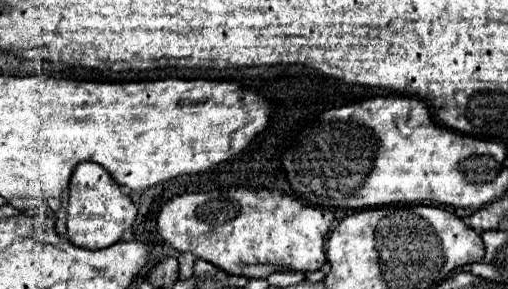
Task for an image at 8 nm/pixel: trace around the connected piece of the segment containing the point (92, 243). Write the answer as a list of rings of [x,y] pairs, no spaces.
[[[79,163],[69,183],[69,205],[67,205],[67,239],[85,249],[105,249],[117,243],[123,233],[133,225],[137,207],[121,193],[117,183],[97,163]]]

